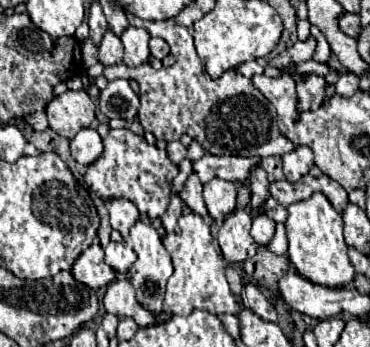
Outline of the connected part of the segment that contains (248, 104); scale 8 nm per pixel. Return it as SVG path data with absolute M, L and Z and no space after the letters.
M174 19L166 21L142 21L144 29L152 37L162 37L176 59L172 67L162 67L154 69L150 65L140 65L140 67L126 67L118 63L116 67L104 67L104 77L108 81L124 77L124 79L134 79L140 87L140 111L138 111L138 121L142 127L152 133L158 141L176 141L180 135L188 133L192 139L196 139L206 151L212 155L240 155L240 157L268 157L268 155L284 155L294 149L294 143L288 141L284 135L280 135L276 127L276 111L260 91L256 91L252 79L244 77L242 73L224 73L220 79L210 79L210 75L204 71L204 65L200 57L196 55L194 49L194 39L192 31L186 27L180 27L174 23Z

